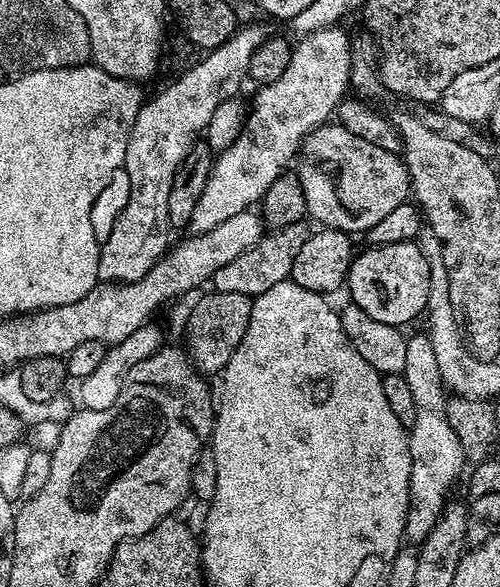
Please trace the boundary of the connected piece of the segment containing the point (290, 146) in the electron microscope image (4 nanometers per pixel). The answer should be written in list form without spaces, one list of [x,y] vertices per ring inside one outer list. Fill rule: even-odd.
[[[334,26],[331,28],[319,29],[307,35],[300,35],[297,40],[299,41],[299,45],[296,43],[291,49],[289,66],[285,66],[285,74],[281,74],[281,78],[277,78],[277,82],[264,84],[258,89],[259,93],[256,94],[255,101],[249,104],[249,107],[246,109],[243,117],[243,129],[237,134],[237,138],[229,147],[222,149],[222,151],[214,157],[211,165],[211,173],[205,182],[205,190],[201,190],[201,198],[197,198],[197,206],[193,209],[193,218],[189,225],[192,233],[198,234],[200,232],[213,230],[215,226],[221,226],[221,222],[225,222],[225,218],[233,218],[233,214],[241,214],[242,212],[248,211],[252,206],[258,205],[260,201],[262,201],[265,190],[269,190],[269,186],[273,186],[273,182],[276,178],[290,165],[287,163],[289,163],[290,160],[292,163],[292,161],[296,159],[303,139],[306,138],[314,128],[318,128],[320,124],[326,124],[332,119],[338,104],[348,95],[351,82],[351,65],[353,63],[353,55],[351,56],[351,40],[341,29],[342,27]]]

